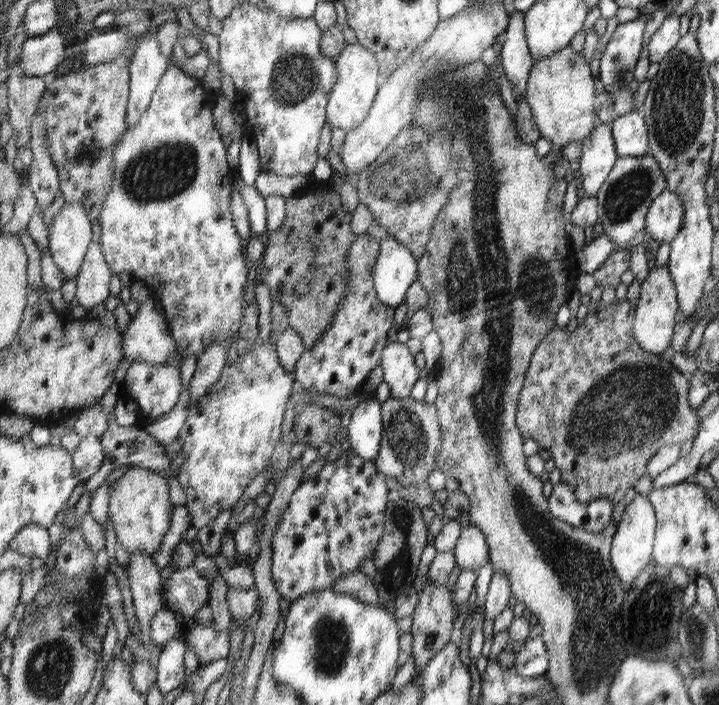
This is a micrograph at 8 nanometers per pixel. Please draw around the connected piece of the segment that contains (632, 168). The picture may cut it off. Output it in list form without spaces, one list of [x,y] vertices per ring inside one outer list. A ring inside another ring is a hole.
[[[649,153],[646,156],[618,157],[608,179],[600,188],[597,199],[597,223],[601,224],[603,235],[608,236],[616,250],[628,249],[628,244],[638,232],[645,231],[645,217],[652,200],[666,190],[662,171],[656,158]]]

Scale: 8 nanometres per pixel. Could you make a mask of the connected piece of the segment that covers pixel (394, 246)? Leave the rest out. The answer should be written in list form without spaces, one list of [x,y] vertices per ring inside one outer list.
[[[394,236],[380,240],[380,254],[374,265],[373,280],[378,298],[396,309],[405,303],[406,292],[418,278],[417,259]]]

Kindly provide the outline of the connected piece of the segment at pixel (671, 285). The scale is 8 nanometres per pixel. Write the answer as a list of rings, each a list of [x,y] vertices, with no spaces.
[[[667,264],[655,265],[650,269],[648,277],[641,282],[640,297],[634,307],[636,311],[634,338],[646,352],[660,355],[660,352],[664,352],[670,346],[672,332],[674,332],[680,316],[677,287]]]

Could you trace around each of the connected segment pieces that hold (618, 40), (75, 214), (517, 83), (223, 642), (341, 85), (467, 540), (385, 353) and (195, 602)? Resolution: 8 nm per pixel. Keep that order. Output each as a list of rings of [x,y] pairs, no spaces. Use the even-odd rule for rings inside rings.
[[[646,15],[620,23],[600,58],[599,78],[608,93],[632,88],[634,69],[644,50]]]
[[[78,202],[65,203],[48,228],[52,261],[67,279],[76,278],[81,272],[91,244],[92,226],[86,212]]]
[[[514,12],[510,20],[502,43],[501,63],[512,88],[516,88],[522,96],[526,96],[526,83],[534,59],[525,39],[523,12]]]
[[[196,620],[183,637],[187,647],[198,655],[199,665],[210,665],[212,661],[224,659],[229,654],[230,629],[218,633],[213,620],[206,624]]]
[[[358,41],[354,44],[344,43],[335,62],[338,68],[338,81],[334,81],[334,88],[330,89],[328,123],[332,128],[348,132],[366,120],[366,115],[370,112],[377,93],[380,92],[383,77],[376,55]]]
[[[470,524],[462,527],[453,551],[456,566],[463,570],[477,571],[482,569],[482,564],[490,560],[486,535],[479,528]]]
[[[388,340],[386,349],[382,349],[382,368],[390,397],[406,398],[418,380],[418,366],[406,343]]]
[[[194,566],[177,569],[166,579],[166,607],[179,617],[196,616],[210,600],[210,581]]]

